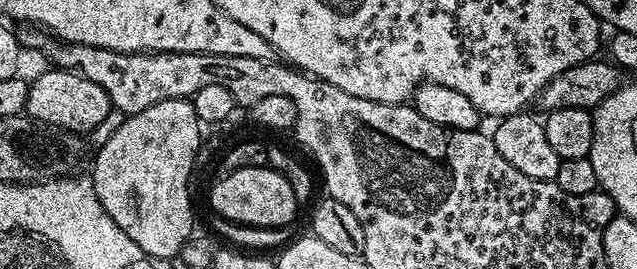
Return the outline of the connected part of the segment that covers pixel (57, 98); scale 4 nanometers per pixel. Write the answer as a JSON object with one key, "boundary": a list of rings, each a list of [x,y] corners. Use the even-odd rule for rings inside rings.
{"boundary":[[[47,69],[44,75],[39,75],[30,80],[27,89],[26,114],[37,123],[47,123],[51,127],[60,127],[66,131],[76,133],[89,133],[105,117],[109,117],[112,105],[109,101],[109,93],[101,89],[101,85],[93,85],[85,77],[81,77],[75,71],[62,69]]]}

